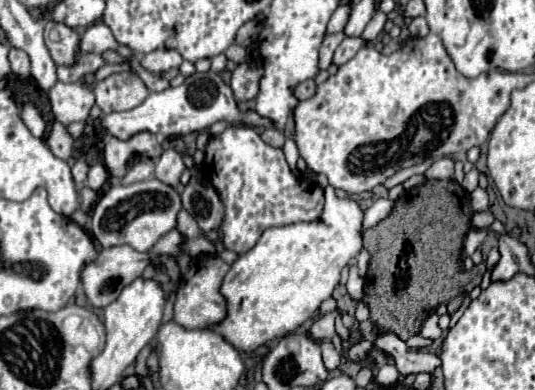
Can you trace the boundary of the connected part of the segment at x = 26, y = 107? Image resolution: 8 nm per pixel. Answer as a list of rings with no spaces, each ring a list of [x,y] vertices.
[[[24,104],[20,114],[22,120],[25,120],[27,128],[31,130],[31,134],[36,138],[43,138],[46,130],[46,123],[37,108],[32,104]]]

